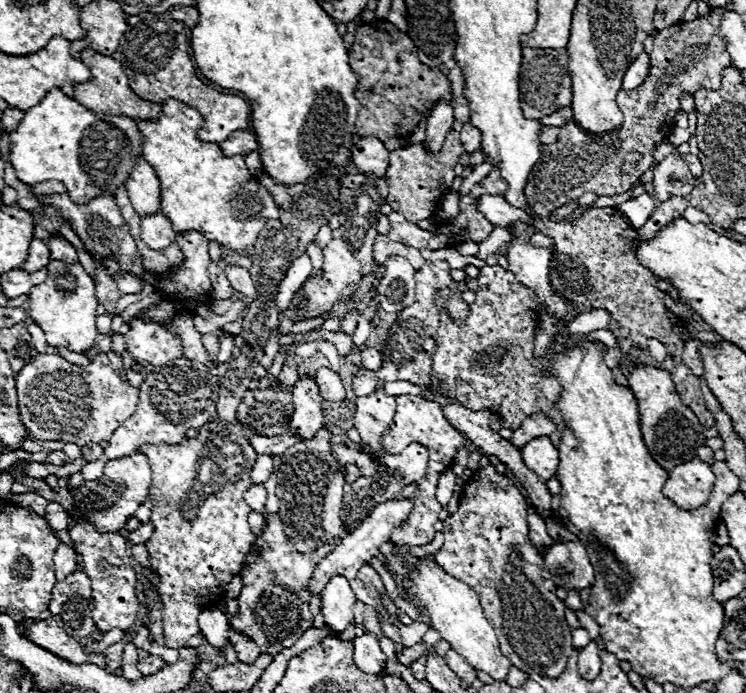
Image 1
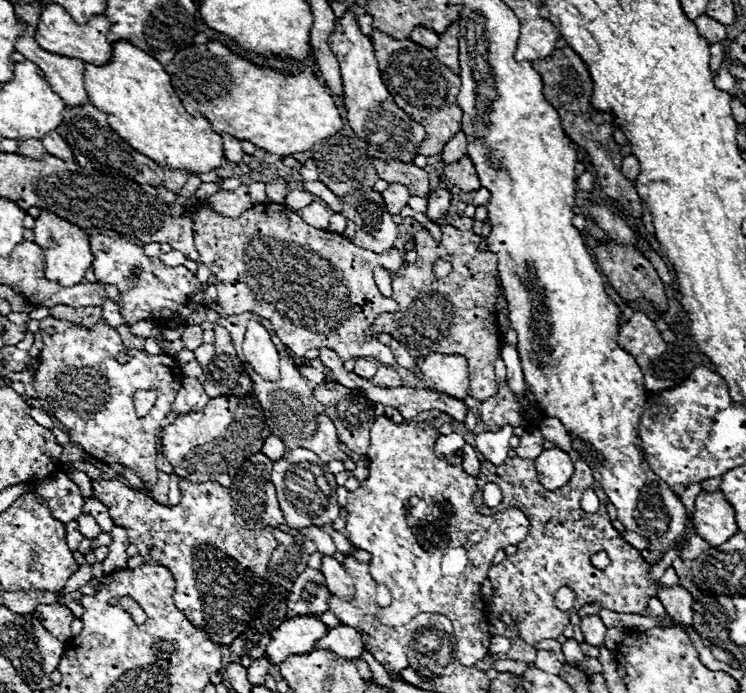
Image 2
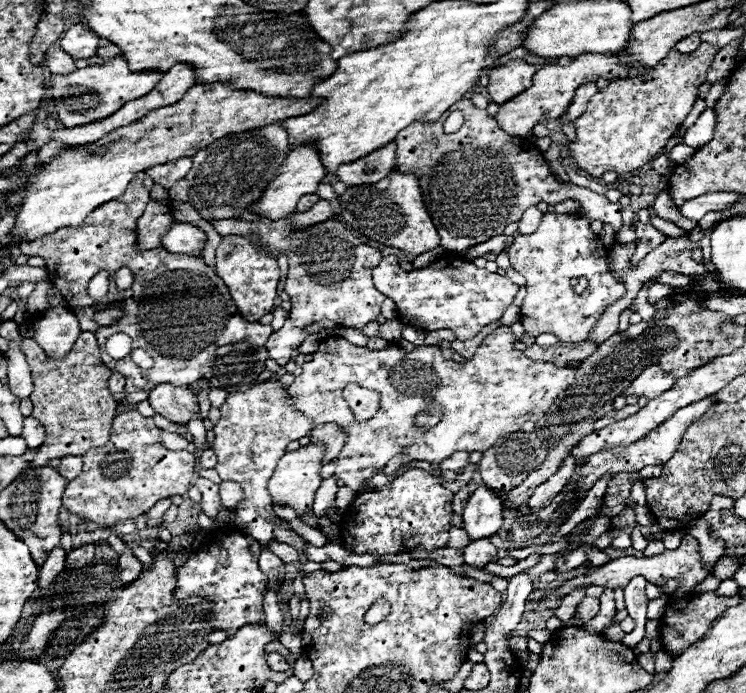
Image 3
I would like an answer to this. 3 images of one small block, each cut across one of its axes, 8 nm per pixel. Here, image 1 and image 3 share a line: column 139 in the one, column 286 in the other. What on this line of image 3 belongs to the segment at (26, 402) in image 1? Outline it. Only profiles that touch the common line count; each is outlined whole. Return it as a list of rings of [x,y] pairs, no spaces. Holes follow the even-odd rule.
[[[508,326],[496,328],[484,338],[480,348],[468,362],[456,364],[452,360],[444,360],[438,346],[416,346],[412,352],[404,352],[396,344],[390,344],[382,350],[370,350],[366,346],[350,344],[344,338],[326,338],[318,344],[318,350],[312,354],[314,358],[302,366],[300,376],[296,376],[294,384],[290,384],[286,392],[292,400],[292,406],[304,412],[304,416],[312,420],[314,428],[324,424],[338,424],[346,432],[346,444],[334,460],[334,476],[358,492],[366,478],[380,472],[388,464],[388,460],[398,454],[408,456],[410,460],[442,464],[454,452],[460,450],[484,452],[496,442],[496,438],[508,432],[518,432],[528,420],[538,422],[542,416],[546,416],[554,400],[574,382],[574,376],[580,366],[556,366],[552,362],[530,360],[520,350],[514,350],[514,342],[516,338],[512,336]],[[350,382],[356,382],[362,388],[376,390],[380,394],[380,408],[370,420],[358,422],[346,400],[342,398],[342,390]],[[432,404],[438,406],[442,412],[442,418],[434,426],[434,430],[424,432],[422,440],[404,440],[404,434],[414,426],[414,418]]]

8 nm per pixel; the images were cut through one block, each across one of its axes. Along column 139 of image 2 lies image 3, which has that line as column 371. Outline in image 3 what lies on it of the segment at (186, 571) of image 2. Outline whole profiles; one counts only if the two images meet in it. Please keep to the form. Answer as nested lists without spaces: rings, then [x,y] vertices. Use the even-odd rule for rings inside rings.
[[[408,468],[404,474],[398,474],[390,484],[382,486],[380,490],[374,492],[360,492],[354,502],[346,508],[342,514],[344,518],[340,520],[340,540],[344,542],[346,550],[352,554],[366,554],[368,550],[376,552],[378,556],[382,554],[402,554],[402,552],[412,552],[416,548],[424,550],[436,550],[436,548],[446,548],[448,542],[448,530],[450,530],[450,518],[452,518],[452,492],[446,490],[436,476],[428,474],[422,468]]]

